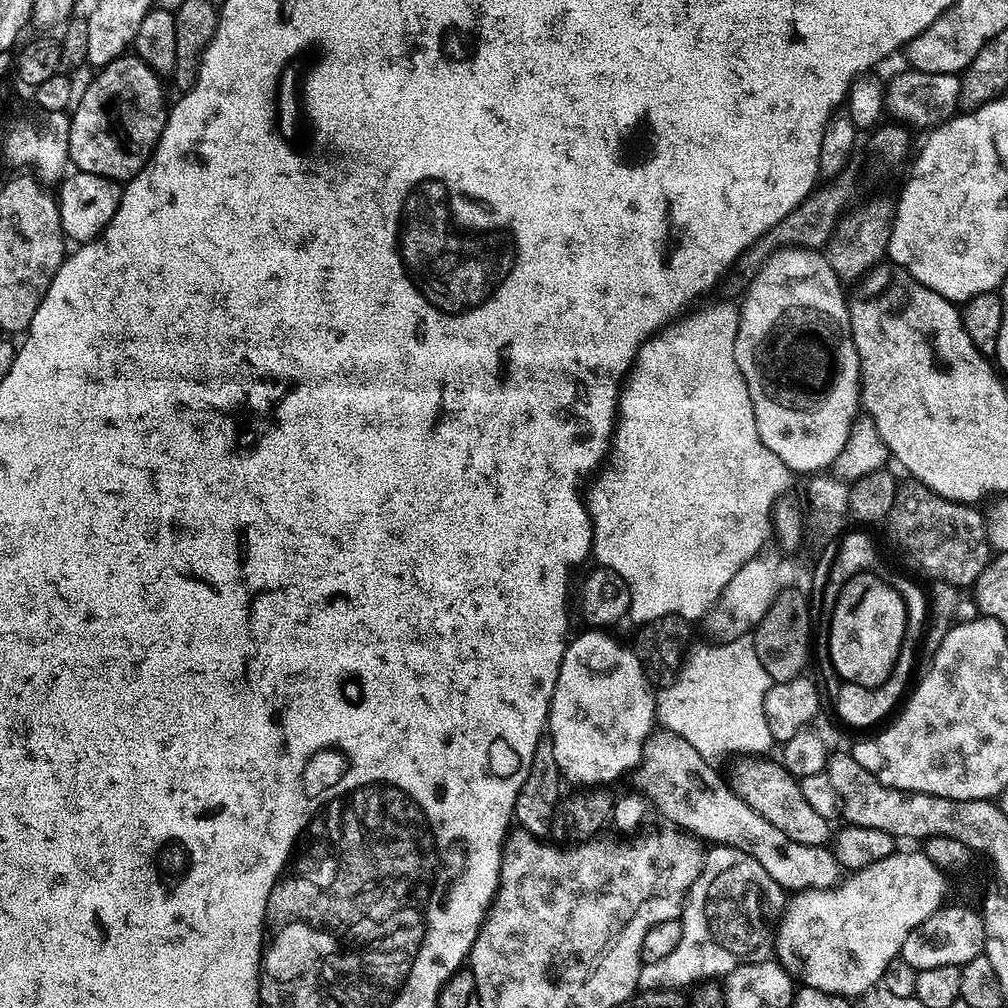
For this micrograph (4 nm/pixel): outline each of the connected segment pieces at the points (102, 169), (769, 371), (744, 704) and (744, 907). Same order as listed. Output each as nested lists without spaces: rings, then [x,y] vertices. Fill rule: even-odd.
[[[135,54],[120,55],[95,74],[70,112],[68,158],[79,171],[127,182],[148,161],[168,121],[161,77]]]
[[[783,247],[780,251],[762,266],[758,276],[750,282],[748,289],[742,296],[739,305],[740,325],[738,338],[734,338],[734,358],[738,362],[738,370],[742,370],[742,378],[750,390],[750,402],[754,406],[754,418],[758,422],[758,430],[770,454],[776,454],[793,474],[808,472],[807,474],[820,474],[831,469],[834,458],[842,454],[842,446],[846,446],[846,438],[850,434],[850,426],[856,421],[861,411],[860,403],[860,358],[854,346],[854,338],[849,337],[848,313],[849,297],[844,296],[845,287],[842,285],[834,270],[831,269],[827,255],[823,251],[802,247]]]
[[[721,639],[716,643],[697,643],[689,649],[678,678],[657,693],[657,723],[665,731],[682,737],[700,756],[711,762],[724,756],[763,757],[771,753],[768,751],[774,747],[770,722],[766,722],[766,694],[774,682],[766,674],[766,666],[758,662],[756,647],[752,645],[751,639]]]
[[[725,844],[709,847],[703,853],[703,867],[698,878],[690,886],[688,896],[684,899],[684,910],[680,913],[682,926],[682,942],[666,958],[658,962],[650,962],[641,967],[638,974],[638,985],[645,992],[657,992],[659,988],[684,990],[697,982],[712,982],[717,978],[729,976],[738,966],[753,964],[773,959],[776,950],[778,921],[784,915],[784,909],[790,899],[789,893],[750,858],[737,848]]]

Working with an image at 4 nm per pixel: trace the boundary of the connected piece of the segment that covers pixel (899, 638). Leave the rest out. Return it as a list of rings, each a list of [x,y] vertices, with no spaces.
[[[861,574],[849,583],[847,589],[840,594],[838,606],[831,609],[832,639],[828,642],[828,656],[832,659],[832,668],[845,684],[857,684],[873,688],[882,686],[886,678],[892,676],[898,654],[906,643],[908,630],[908,611],[904,599],[898,594],[895,583],[883,580],[880,574]]]

